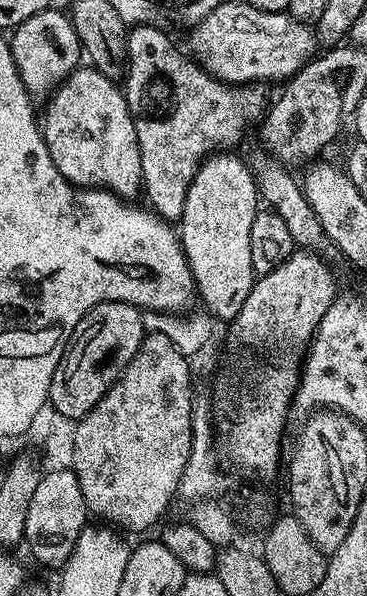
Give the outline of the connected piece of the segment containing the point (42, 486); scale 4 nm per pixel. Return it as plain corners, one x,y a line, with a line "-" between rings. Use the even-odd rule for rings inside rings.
72,469
66,471
49,471
42,474
38,487
35,488
35,497
31,497
31,509
27,509
25,522
24,546
29,546
29,551
45,567
60,569
71,557
75,549
75,541
79,541
79,533
87,526
87,510
85,508
83,492
80,489
77,475

